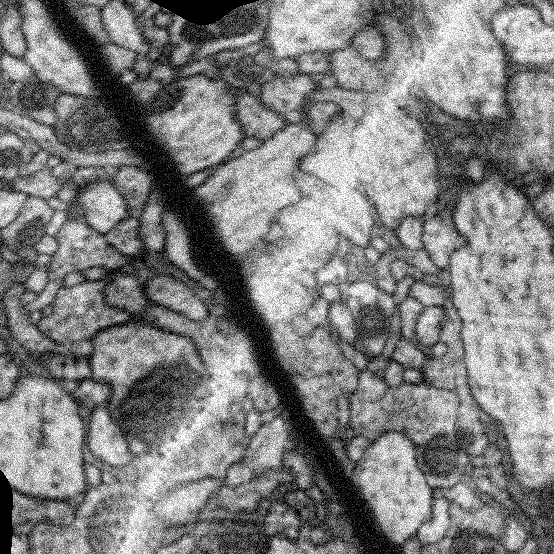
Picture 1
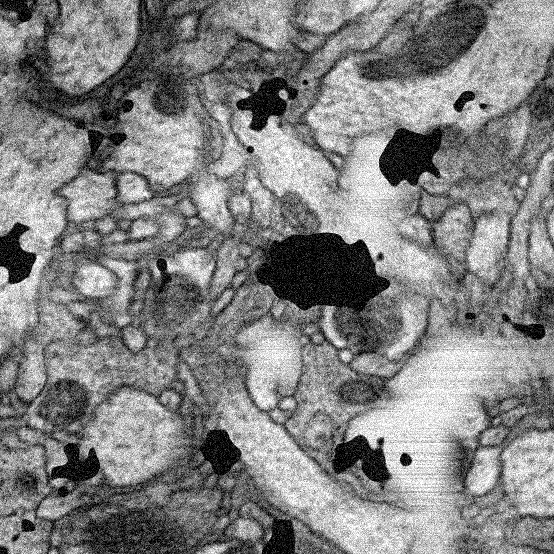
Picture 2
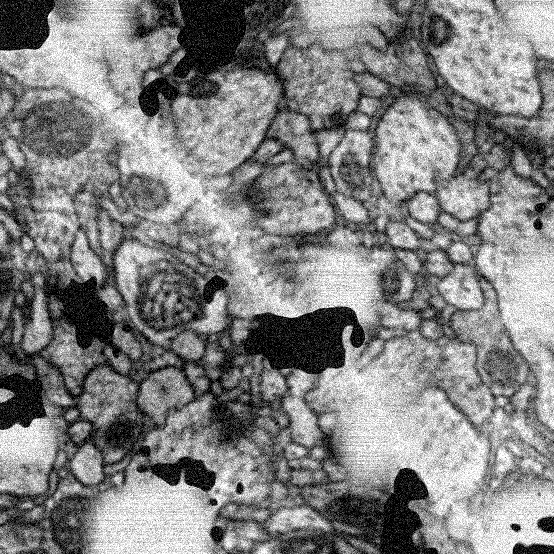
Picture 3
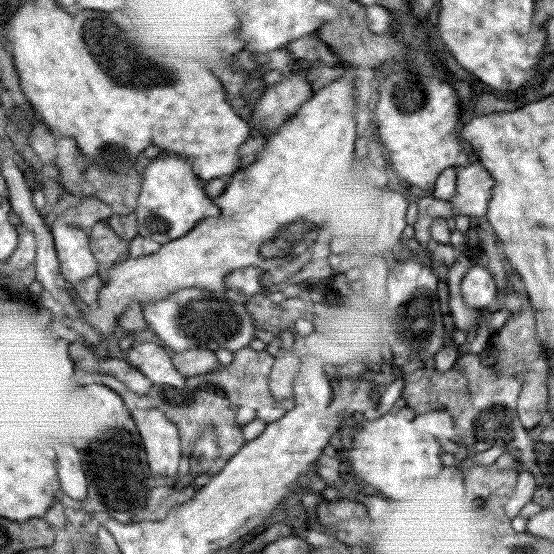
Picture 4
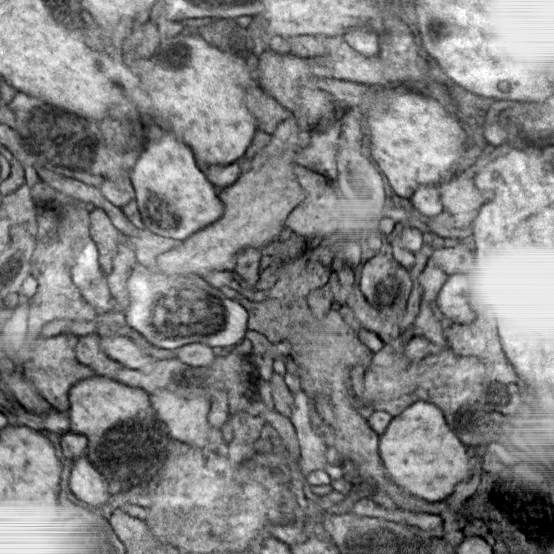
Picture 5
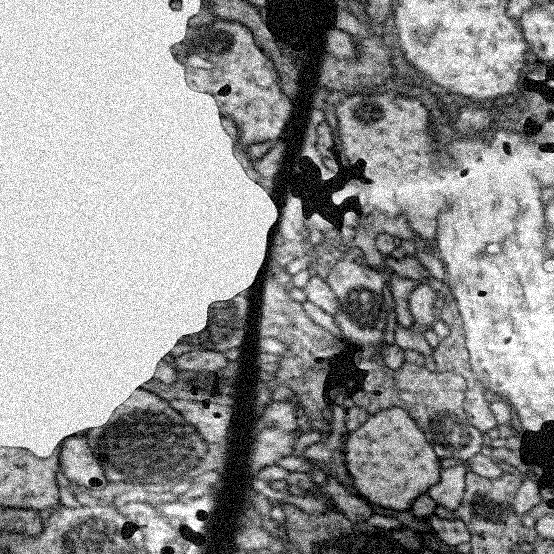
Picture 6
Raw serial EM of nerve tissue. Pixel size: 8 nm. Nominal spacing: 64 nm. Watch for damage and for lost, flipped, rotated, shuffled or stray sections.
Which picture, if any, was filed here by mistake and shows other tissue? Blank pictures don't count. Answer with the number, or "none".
none

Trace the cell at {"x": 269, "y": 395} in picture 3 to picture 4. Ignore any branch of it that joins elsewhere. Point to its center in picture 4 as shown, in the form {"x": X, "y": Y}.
{"x": 279, "y": 378}

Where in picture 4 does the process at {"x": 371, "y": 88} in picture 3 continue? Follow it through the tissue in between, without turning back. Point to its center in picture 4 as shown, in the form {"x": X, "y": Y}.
{"x": 319, "y": 76}

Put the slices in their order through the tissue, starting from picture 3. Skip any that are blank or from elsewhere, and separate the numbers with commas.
3, 5, 1, 6, 2, 4

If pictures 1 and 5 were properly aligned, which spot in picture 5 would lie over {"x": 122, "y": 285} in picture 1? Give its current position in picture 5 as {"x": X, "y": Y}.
{"x": 88, "y": 342}

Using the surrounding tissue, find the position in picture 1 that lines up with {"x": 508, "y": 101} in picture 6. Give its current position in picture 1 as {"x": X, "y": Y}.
{"x": 489, "y": 125}

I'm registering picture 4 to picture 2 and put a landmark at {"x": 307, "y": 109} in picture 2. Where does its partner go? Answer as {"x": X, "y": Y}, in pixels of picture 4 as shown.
{"x": 245, "y": 119}

